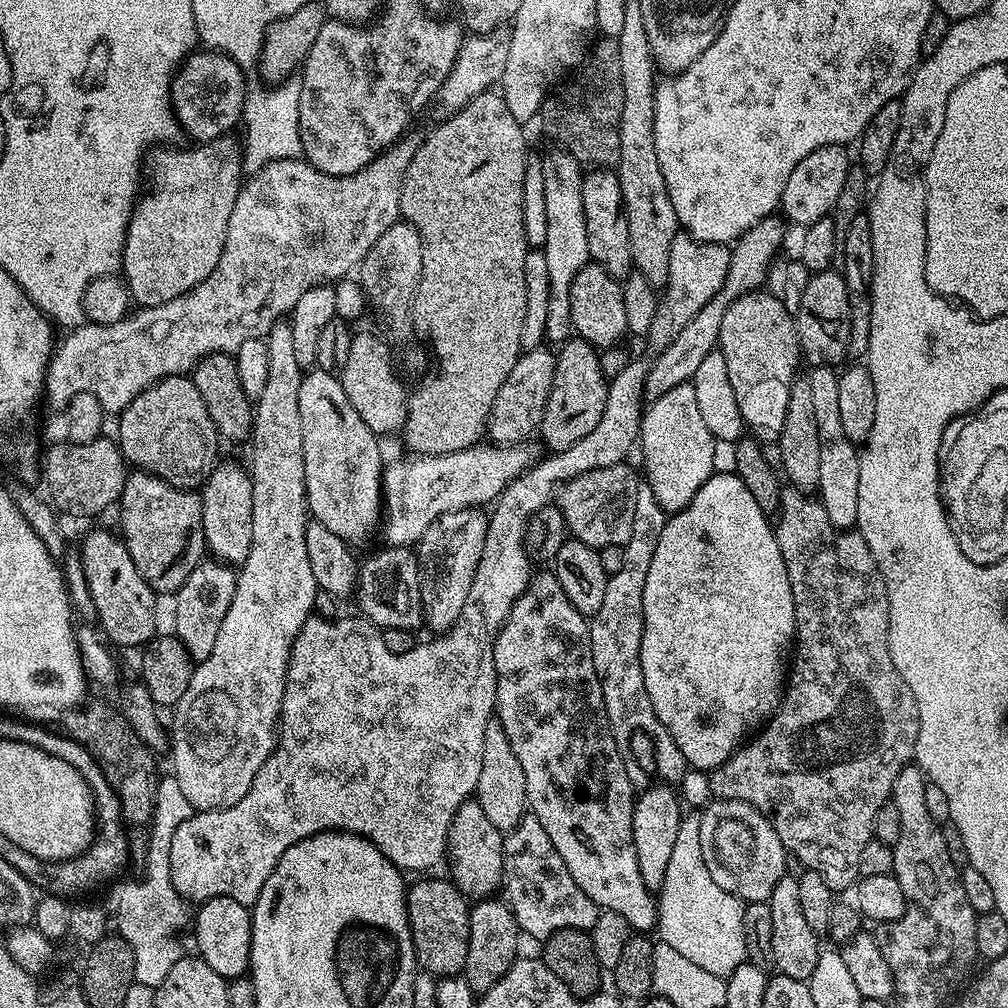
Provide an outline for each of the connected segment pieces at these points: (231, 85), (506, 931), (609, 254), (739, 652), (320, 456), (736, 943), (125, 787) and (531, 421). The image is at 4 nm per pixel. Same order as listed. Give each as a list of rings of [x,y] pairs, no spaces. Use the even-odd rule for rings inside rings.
[[[211,50],[193,51],[176,69],[172,78],[172,111],[180,123],[183,135],[193,136],[193,141],[216,140],[229,135],[232,127],[241,123],[244,102],[250,85],[244,81],[245,69],[238,66],[223,52]]]
[[[485,898],[475,901],[471,905],[468,917],[470,918],[470,942],[466,950],[466,966],[463,977],[468,981],[470,990],[474,994],[483,994],[510,970],[510,966],[518,959],[516,952],[520,948],[522,933],[516,925],[516,919],[511,908],[500,898]]]
[[[588,170],[583,173],[583,180],[581,182],[581,190],[582,190],[582,207],[583,213],[585,215],[585,224],[586,224],[586,241],[589,242],[589,254],[591,256],[591,263],[600,264],[614,277],[624,278],[629,275],[633,271],[632,266],[632,251],[629,250],[630,246],[630,230],[628,229],[628,223],[626,222],[626,218],[624,217],[624,203],[622,202],[622,190],[620,189],[620,183],[618,182],[618,178],[616,177],[615,171],[612,170]]]
[[[715,473],[700,487],[698,494],[694,494],[694,498],[681,512],[673,512],[667,517],[662,538],[658,538],[658,546],[654,549],[650,571],[646,573],[646,590],[642,590],[642,614],[644,629],[640,661],[642,678],[646,682],[646,694],[650,694],[650,706],[654,706],[658,722],[666,726],[678,750],[682,750],[685,765],[689,769],[701,768],[704,774],[711,773],[712,769],[729,760],[737,748],[757,729],[767,724],[779,708],[786,687],[786,673],[790,668],[790,653],[793,651],[796,635],[796,615],[790,578],[786,574],[786,562],[782,562],[782,550],[778,550],[776,533],[770,523],[769,513],[764,512],[762,506],[758,506],[758,502],[754,502],[750,490],[746,490],[739,476],[733,473]]]
[[[317,367],[301,375],[298,386],[298,418],[302,418],[302,458],[306,466],[309,515],[345,540],[362,538],[373,529],[375,531],[383,511],[382,481],[386,460],[385,457],[380,457],[381,441],[376,433],[362,422],[362,418],[358,418],[358,410],[350,406],[350,398],[346,398],[346,390],[342,390],[339,375]]]
[[[685,811],[680,817],[678,839],[666,866],[666,882],[662,882],[658,893],[659,939],[690,959],[695,966],[702,966],[710,974],[727,978],[746,960],[743,917],[744,904],[734,893],[722,890],[722,886],[710,878],[706,862],[702,862],[700,812]]]
[[[91,700],[81,707],[73,708],[62,717],[63,731],[70,739],[84,747],[90,758],[94,758],[102,774],[106,774],[106,782],[110,782],[114,794],[118,794],[122,831],[129,842],[131,863],[143,866],[147,862],[152,815],[155,810],[157,757],[136,737],[135,730],[128,724],[119,707],[111,708],[104,700]]]
[[[541,346],[539,348],[530,348],[524,351],[521,351],[520,357],[516,359],[514,362],[514,370],[510,370],[510,374],[506,378],[506,382],[502,382],[502,390],[498,390],[498,394],[494,398],[494,406],[492,407],[492,412],[488,415],[488,426],[486,429],[486,436],[491,443],[499,446],[501,444],[523,444],[525,441],[529,439],[528,436],[537,431],[540,427],[540,419],[542,418],[542,414],[544,413],[544,407],[546,406],[546,402],[548,401],[548,395],[550,394],[550,386],[554,382],[554,366],[556,365],[556,357],[550,351],[547,352],[547,347]]]

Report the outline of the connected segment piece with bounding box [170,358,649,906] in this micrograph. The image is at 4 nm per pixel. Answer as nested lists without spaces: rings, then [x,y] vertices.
[[[636,358],[629,359],[628,365],[624,367],[617,376],[611,377],[608,381],[608,393],[606,394],[606,406],[602,410],[602,419],[598,421],[598,426],[594,426],[594,430],[590,430],[590,434],[586,434],[586,438],[582,438],[582,442],[574,442],[574,446],[570,446],[570,450],[562,450],[561,452],[553,452],[551,454],[545,455],[544,457],[537,459],[536,463],[532,467],[527,468],[518,478],[514,478],[506,487],[504,491],[496,497],[494,501],[494,507],[491,509],[488,516],[488,529],[486,530],[486,542],[482,546],[482,558],[478,562],[478,570],[474,574],[474,582],[470,582],[470,594],[466,594],[466,606],[462,606],[462,614],[458,614],[458,620],[454,622],[454,626],[448,629],[447,632],[437,635],[436,640],[432,640],[429,644],[424,644],[424,642],[417,643],[415,648],[406,650],[406,654],[390,654],[389,648],[386,646],[386,642],[382,642],[382,631],[377,628],[375,624],[371,624],[370,621],[361,618],[359,615],[353,614],[353,616],[348,616],[345,620],[323,620],[319,614],[313,614],[308,617],[306,623],[304,623],[300,628],[300,633],[298,638],[294,642],[292,647],[292,656],[288,659],[288,676],[284,680],[284,693],[282,694],[282,706],[280,707],[280,718],[278,721],[278,735],[276,738],[276,749],[266,758],[266,762],[256,774],[254,774],[254,780],[250,782],[250,790],[246,790],[245,796],[238,802],[234,802],[234,806],[229,808],[220,808],[216,812],[197,812],[195,811],[190,818],[186,818],[186,822],[178,826],[174,833],[174,840],[171,843],[170,849],[170,878],[173,879],[174,890],[178,892],[180,896],[184,898],[185,901],[192,902],[203,902],[209,900],[210,898],[218,898],[219,896],[225,896],[226,898],[234,898],[234,902],[242,902],[249,906],[255,904],[258,894],[262,894],[262,886],[266,886],[266,878],[270,878],[270,874],[274,870],[274,866],[278,866],[278,862],[282,858],[282,854],[286,854],[286,850],[290,850],[290,846],[294,846],[298,842],[302,842],[306,838],[310,838],[314,834],[319,832],[353,832],[355,836],[364,836],[370,843],[372,843],[375,848],[377,848],[380,853],[382,853],[395,868],[403,870],[405,873],[408,872],[420,872],[416,874],[424,874],[427,868],[432,868],[435,866],[439,860],[443,861],[446,856],[446,849],[448,847],[448,831],[450,826],[454,822],[454,814],[458,812],[458,806],[464,804],[465,800],[469,799],[475,793],[476,787],[478,786],[478,774],[482,770],[482,741],[486,739],[486,726],[494,719],[494,713],[496,711],[496,671],[494,670],[494,642],[496,641],[496,633],[499,632],[500,627],[506,622],[506,618],[510,614],[510,610],[514,606],[516,599],[524,593],[528,588],[528,581],[532,579],[534,575],[533,561],[530,559],[527,552],[524,551],[522,547],[522,533],[524,530],[524,525],[528,523],[528,518],[538,510],[549,507],[553,503],[554,497],[561,484],[565,480],[573,480],[578,478],[578,474],[586,474],[590,470],[598,470],[599,468],[605,468],[606,466],[614,466],[615,464],[625,463],[629,459],[628,451],[635,449],[637,447],[640,438],[640,422],[642,419],[642,405],[645,403],[644,399],[644,379],[648,373],[649,365],[647,363],[643,364],[642,361],[636,360]]]

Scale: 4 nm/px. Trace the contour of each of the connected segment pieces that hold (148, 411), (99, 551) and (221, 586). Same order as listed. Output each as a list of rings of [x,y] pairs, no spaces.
[[[187,375],[167,376],[157,384],[151,384],[142,394],[138,394],[138,398],[134,398],[134,402],[130,402],[130,406],[126,406],[124,411],[119,413],[118,420],[118,443],[125,461],[133,469],[149,472],[151,476],[165,480],[170,486],[189,490],[199,489],[217,463],[216,427],[206,410],[206,402],[202,402],[202,394],[198,394],[198,386],[194,386],[194,382]]]
[[[96,528],[85,534],[84,541],[78,545],[82,570],[86,574],[86,586],[90,586],[90,598],[94,598],[95,623],[107,643],[117,644],[120,648],[139,649],[157,635],[158,596],[144,581],[142,574],[138,574],[138,566],[134,566],[134,558],[130,558],[130,550],[126,550],[123,539],[112,532]]]
[[[205,558],[198,566],[194,566],[194,570],[190,570],[190,578],[186,578],[186,582],[182,582],[175,592],[174,635],[180,639],[193,661],[210,658],[210,650],[214,650],[214,641],[218,639],[218,629],[222,626],[222,618],[226,618],[226,610],[230,610],[230,602],[234,602],[235,589],[236,572],[222,560]]]

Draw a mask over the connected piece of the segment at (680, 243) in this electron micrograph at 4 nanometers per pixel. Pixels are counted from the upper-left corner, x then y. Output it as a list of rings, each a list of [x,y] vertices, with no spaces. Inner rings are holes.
[[[677,234],[670,246],[668,280],[662,285],[662,299],[656,305],[656,313],[646,337],[649,353],[655,354],[666,350],[678,330],[718,294],[722,282],[726,282],[726,270],[730,266],[730,251],[722,244],[701,244],[699,240],[687,234]],[[664,292],[664,296],[663,296]]]

